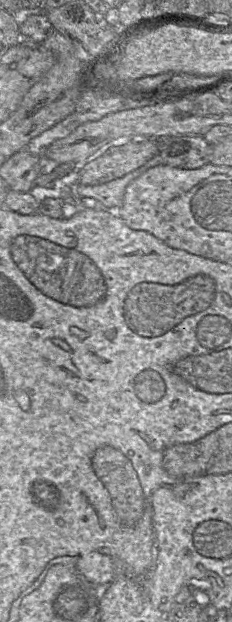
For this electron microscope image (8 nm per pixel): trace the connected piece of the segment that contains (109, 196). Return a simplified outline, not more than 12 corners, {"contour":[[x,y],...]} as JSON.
{"contour":[[143,166],[98,185],[77,184],[75,194],[94,198],[101,208],[118,210],[125,189]]}

